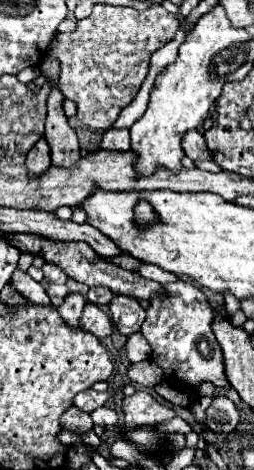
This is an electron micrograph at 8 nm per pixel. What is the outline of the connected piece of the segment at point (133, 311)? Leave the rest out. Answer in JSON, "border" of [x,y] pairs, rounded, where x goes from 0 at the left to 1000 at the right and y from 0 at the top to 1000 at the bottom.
{"border":[[[453,628],[445,640],[429,645],[429,670],[437,670],[437,687],[469,700],[469,709],[516,717],[524,709],[555,704],[571,657],[524,632]]]}

